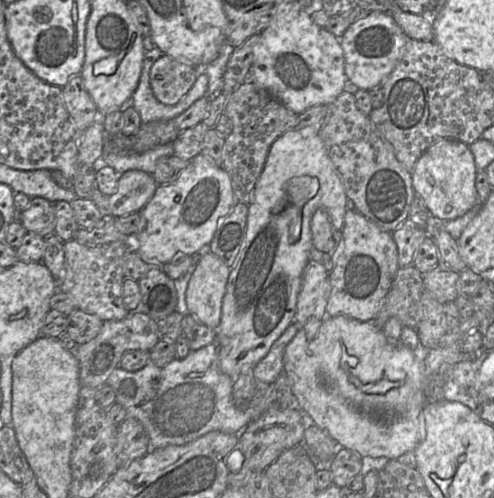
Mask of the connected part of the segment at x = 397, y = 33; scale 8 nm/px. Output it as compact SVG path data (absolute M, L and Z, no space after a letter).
M369 12L357 19L341 37L345 73L350 84L369 91L383 83L402 58L408 39L409 37L389 13Z

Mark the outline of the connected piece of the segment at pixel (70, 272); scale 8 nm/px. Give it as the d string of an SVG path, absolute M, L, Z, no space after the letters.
M74 239L64 242L64 278L56 281L56 288L74 301L76 309L95 315L102 321L125 318L131 313L122 299L123 260L128 250L126 242L119 241L92 247Z

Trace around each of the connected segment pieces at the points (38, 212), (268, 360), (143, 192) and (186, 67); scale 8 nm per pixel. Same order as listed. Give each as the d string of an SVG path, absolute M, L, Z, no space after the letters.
M42 197L31 198L28 207L21 213L21 223L27 232L43 238L53 234L55 213L52 203Z
M292 322L272 344L266 356L252 368L256 380L271 384L283 372L285 347L293 339L298 329L299 326Z
M129 170L120 174L117 190L108 198L108 214L122 217L140 212L152 198L157 187L157 182L149 173Z
M163 54L150 70L150 86L154 97L164 105L177 104L195 83L199 71L200 67Z

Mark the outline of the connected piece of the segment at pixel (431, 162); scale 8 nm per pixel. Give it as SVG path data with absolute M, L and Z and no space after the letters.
M439 139L417 160L411 171L412 185L432 217L439 221L456 219L478 203L476 167L469 146L461 141Z

